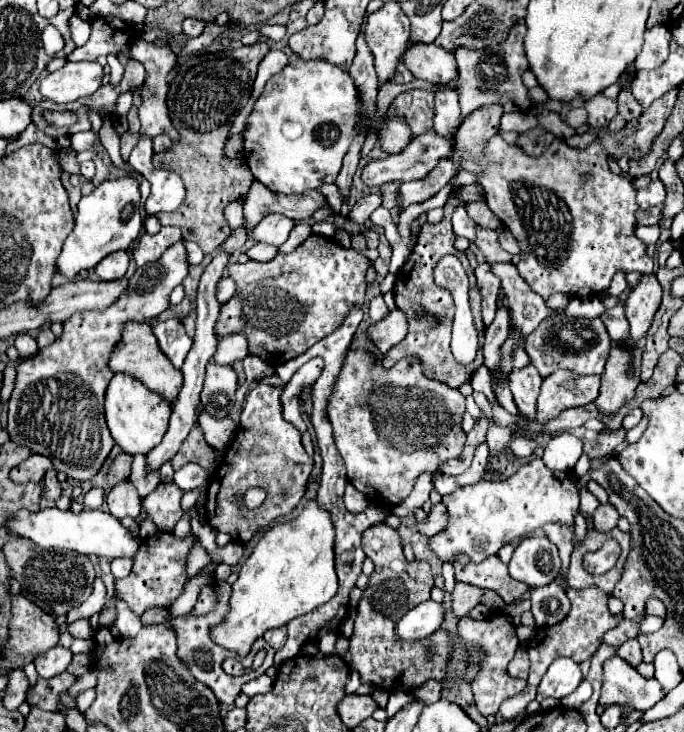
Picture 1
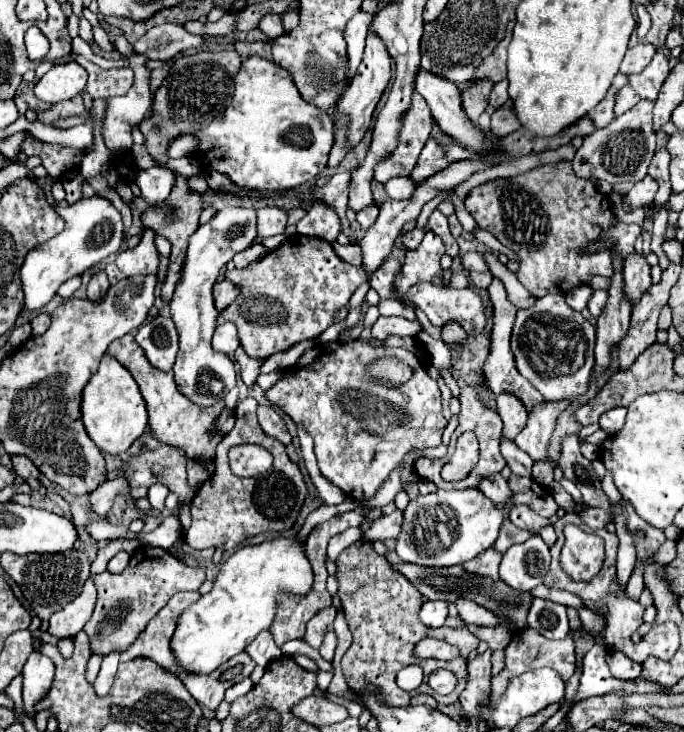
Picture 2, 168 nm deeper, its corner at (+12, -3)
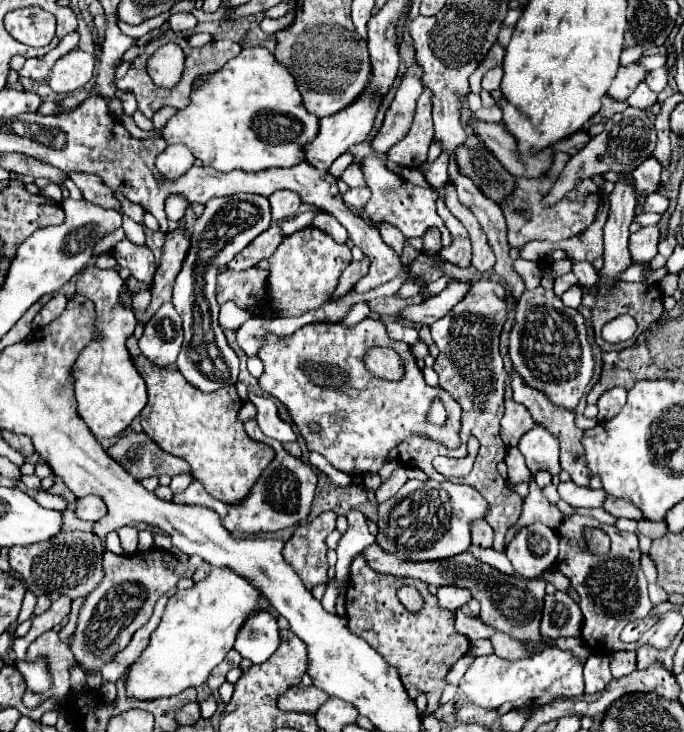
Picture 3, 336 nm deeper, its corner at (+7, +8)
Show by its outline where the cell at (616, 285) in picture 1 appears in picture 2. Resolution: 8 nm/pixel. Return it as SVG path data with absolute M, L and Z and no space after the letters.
M592 287L572 289L572 293L568 291L568 295L566 295L566 303L568 303L574 311L582 311L582 309L588 305L588 299L592 297L592 293L594 293Z

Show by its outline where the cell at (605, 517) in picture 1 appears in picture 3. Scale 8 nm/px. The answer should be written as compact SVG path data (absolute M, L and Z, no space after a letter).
M607 496L603 508L613 514L615 518L631 518L631 520L641 520L643 518L643 512L631 504L629 500L621 500L621 498L615 498L615 496Z

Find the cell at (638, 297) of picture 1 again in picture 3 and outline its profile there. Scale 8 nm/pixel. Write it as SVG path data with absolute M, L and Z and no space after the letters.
M643 226L639 232L631 234L629 240L629 252L635 262L645 264L657 254L657 244L661 238L659 226Z

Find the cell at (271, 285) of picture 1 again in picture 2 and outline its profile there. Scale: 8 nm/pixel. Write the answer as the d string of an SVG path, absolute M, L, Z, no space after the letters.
M296 233L262 259L244 269L226 271L224 277L234 283L240 293L238 299L220 311L216 325L226 321L234 323L242 349L250 357L268 359L304 339L320 337L332 325L336 311L348 305L354 289L366 281L366 271L344 263L328 241Z

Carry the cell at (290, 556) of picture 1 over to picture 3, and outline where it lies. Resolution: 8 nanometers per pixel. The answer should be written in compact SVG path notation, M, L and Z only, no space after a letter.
M213 568L211 574L191 590L177 590L169 598L161 624L155 628L145 652L129 666L125 678L129 698L169 698L185 688L205 684L209 672L233 648L235 636L249 612L257 610L259 598L261 594L229 568Z

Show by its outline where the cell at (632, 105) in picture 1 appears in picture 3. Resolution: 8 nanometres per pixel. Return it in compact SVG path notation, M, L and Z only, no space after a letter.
M643 82L643 84L639 84L637 90L627 98L627 102L629 102L631 106L635 106L635 108L649 108L649 106L657 104L659 98L657 98L657 94L655 94L653 90L649 90L649 86Z

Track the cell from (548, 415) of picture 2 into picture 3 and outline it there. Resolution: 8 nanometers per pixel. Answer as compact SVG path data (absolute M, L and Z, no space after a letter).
M535 424L535 428L519 440L517 448L525 456L525 464L533 474L537 474L541 470L547 470L551 476L559 474L561 466L559 466L557 438L553 438L553 434L545 432L545 428Z

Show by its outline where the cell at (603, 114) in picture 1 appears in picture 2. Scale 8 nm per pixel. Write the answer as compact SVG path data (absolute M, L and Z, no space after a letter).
M610 89L610 91L606 93L606 97L588 113L596 129L606 127L606 125L614 119L614 111L612 111L612 109L614 109L614 95L616 95L616 91Z

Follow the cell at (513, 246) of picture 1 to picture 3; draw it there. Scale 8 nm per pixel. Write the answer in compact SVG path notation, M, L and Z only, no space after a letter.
M518 258L514 261L514 268L522 277L527 290L533 290L540 285L541 278L544 274L540 262Z

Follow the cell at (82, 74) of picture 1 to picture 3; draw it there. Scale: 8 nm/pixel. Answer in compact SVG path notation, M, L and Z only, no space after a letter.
M73 50L55 62L55 66L51 68L49 86L57 94L71 94L83 88L93 78L93 70L95 56L83 50Z

